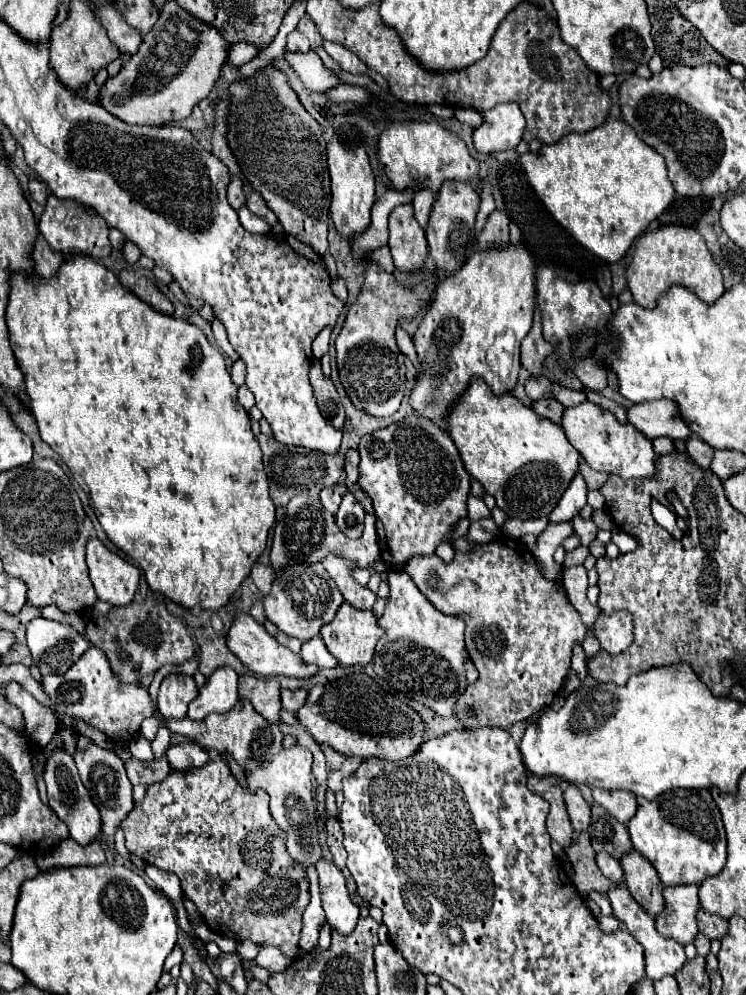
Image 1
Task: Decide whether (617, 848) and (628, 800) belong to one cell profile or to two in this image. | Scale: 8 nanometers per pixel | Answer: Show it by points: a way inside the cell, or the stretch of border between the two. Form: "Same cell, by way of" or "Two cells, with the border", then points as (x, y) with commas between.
Two cells, with the border (595, 803), (601, 805), (602, 809), (607, 810), (615, 820), (627, 825)

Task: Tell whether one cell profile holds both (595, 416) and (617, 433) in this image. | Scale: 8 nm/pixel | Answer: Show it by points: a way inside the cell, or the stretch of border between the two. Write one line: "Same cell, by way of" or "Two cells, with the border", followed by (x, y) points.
Same cell, by way of (607, 421)

